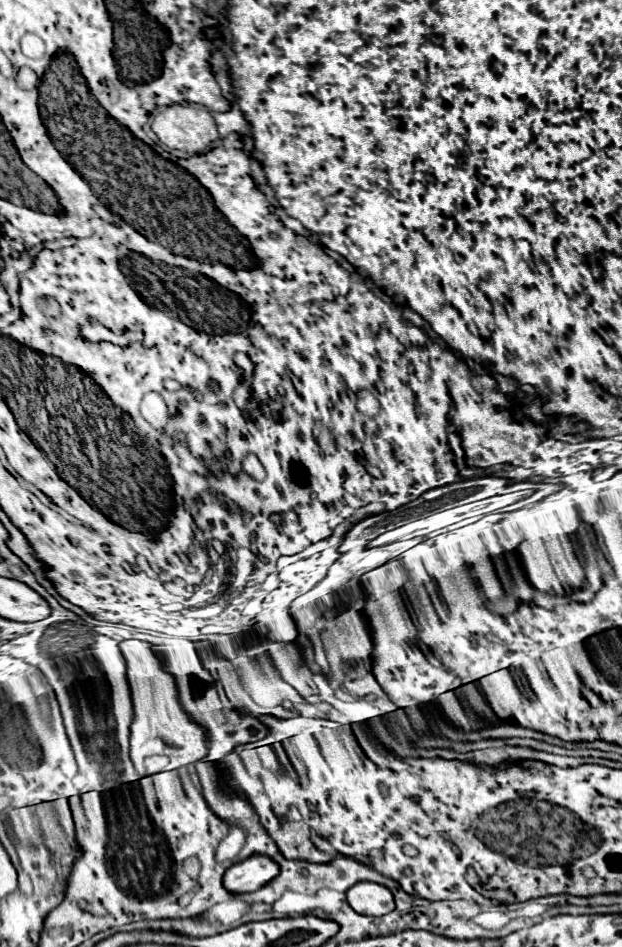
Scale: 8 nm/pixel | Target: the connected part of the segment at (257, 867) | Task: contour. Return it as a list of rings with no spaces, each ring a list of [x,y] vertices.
[[[251,856],[233,864],[223,876],[223,888],[231,894],[255,892],[279,874],[279,866],[267,856]]]

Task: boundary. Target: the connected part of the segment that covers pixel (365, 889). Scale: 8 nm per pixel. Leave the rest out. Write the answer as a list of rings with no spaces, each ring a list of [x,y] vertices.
[[[359,882],[347,890],[347,902],[357,914],[385,916],[395,910],[393,894],[375,882]]]

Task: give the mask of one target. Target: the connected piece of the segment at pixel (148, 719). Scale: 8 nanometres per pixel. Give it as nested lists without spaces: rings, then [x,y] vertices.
[[[123,640],[121,652],[127,660],[127,678],[133,696],[135,720],[131,724],[131,738],[129,738],[129,756],[135,766],[135,772],[145,776],[145,758],[163,754],[169,758],[167,770],[183,768],[201,760],[207,754],[207,740],[205,730],[189,720],[177,700],[177,688],[171,674],[161,668],[159,658],[153,654],[151,644],[141,640]]]

